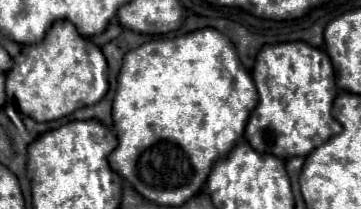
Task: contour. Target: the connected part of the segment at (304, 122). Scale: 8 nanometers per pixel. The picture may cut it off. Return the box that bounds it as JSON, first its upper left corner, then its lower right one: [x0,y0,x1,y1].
[246,41,342,159]

